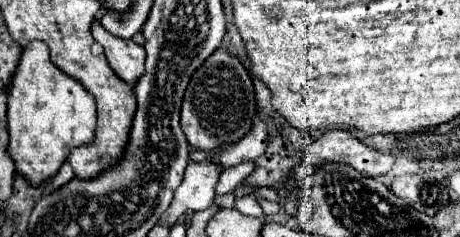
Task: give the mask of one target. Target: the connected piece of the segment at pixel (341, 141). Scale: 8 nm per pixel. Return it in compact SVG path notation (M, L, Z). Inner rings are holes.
M329 130L313 142L303 162L317 166L325 160L341 160L367 176L377 176L389 172L395 156L363 144L349 130Z

